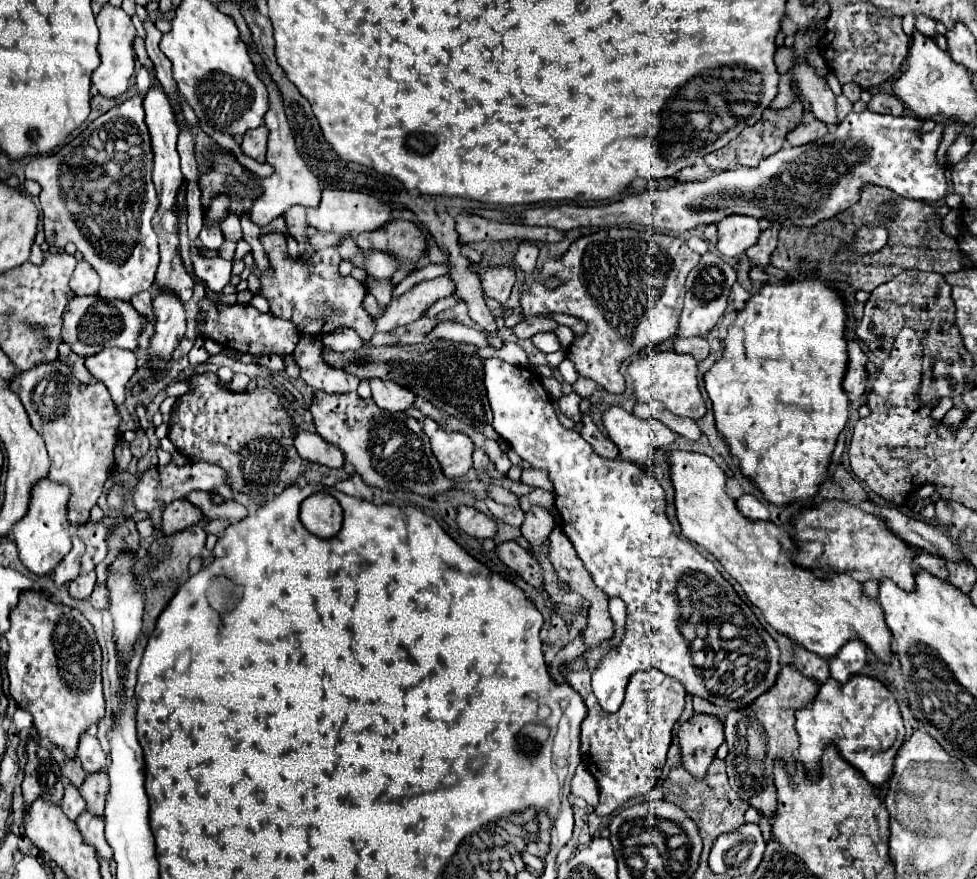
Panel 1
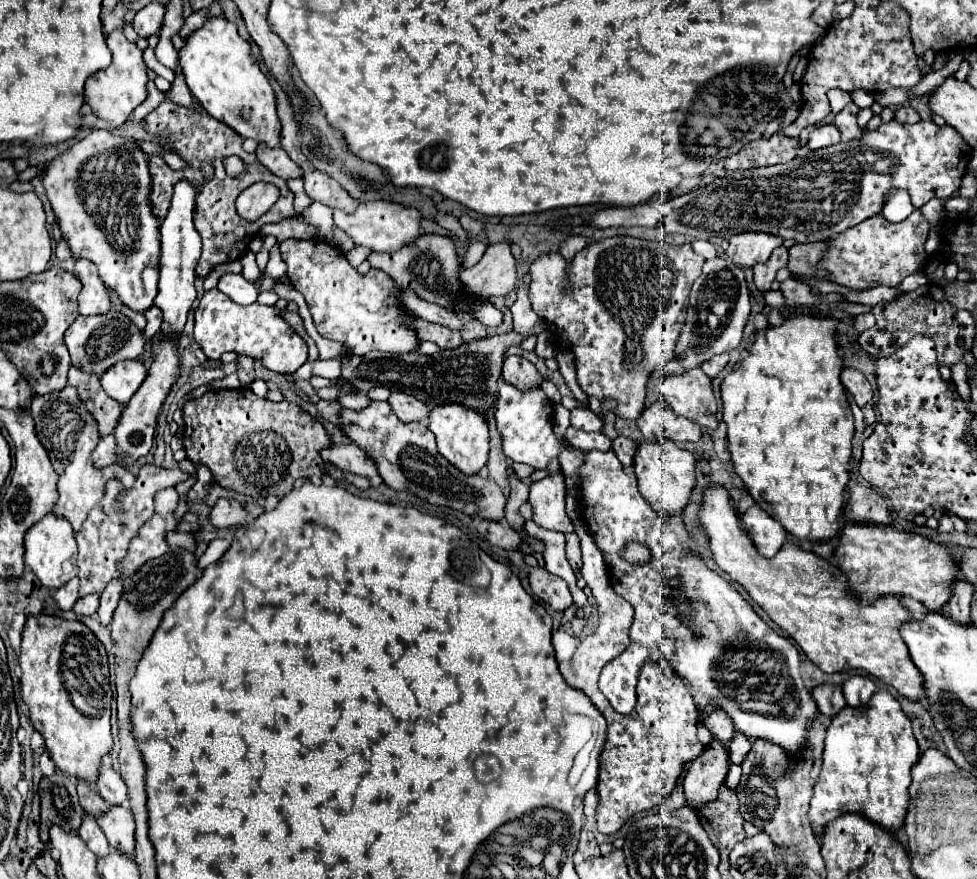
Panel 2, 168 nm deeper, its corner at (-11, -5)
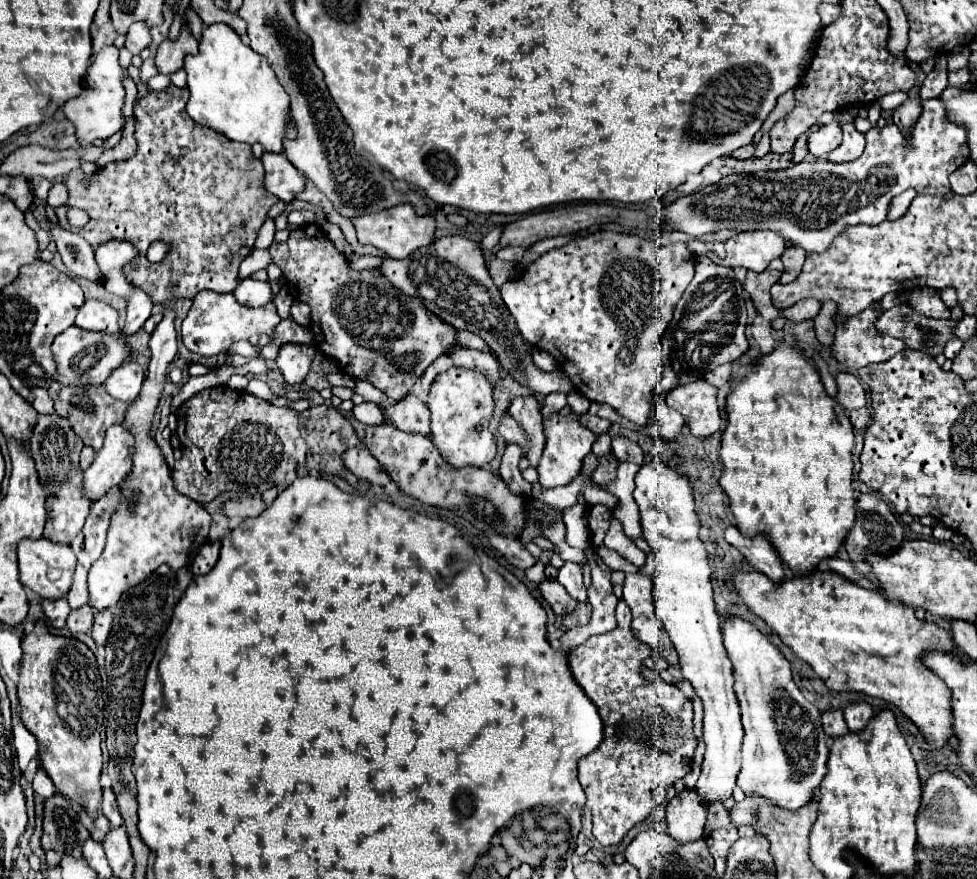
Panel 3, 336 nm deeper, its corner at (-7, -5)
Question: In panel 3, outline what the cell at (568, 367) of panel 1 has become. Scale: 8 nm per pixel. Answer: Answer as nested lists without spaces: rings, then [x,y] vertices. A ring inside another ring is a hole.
[[[608,432],[600,435],[600,437],[596,439],[594,447],[592,447],[592,453],[594,453],[598,459],[600,459],[602,455],[612,455],[612,445],[610,445],[610,441],[612,441],[612,437],[610,437]]]

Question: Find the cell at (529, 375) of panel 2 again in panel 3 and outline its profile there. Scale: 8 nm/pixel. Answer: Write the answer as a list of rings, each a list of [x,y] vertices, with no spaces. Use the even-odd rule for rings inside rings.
[[[524,395],[524,397],[514,397],[508,413],[518,421],[518,425],[526,431],[528,437],[528,453],[526,459],[530,461],[532,467],[538,465],[546,437],[542,431],[542,415],[540,415],[540,405],[534,401],[534,397]]]

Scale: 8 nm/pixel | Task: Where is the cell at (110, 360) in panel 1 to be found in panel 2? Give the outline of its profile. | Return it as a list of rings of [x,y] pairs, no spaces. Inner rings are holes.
[[[138,359],[118,361],[108,371],[104,371],[100,381],[102,381],[102,387],[106,389],[106,393],[112,399],[116,399],[118,403],[126,405],[130,401],[130,397],[142,385],[142,381],[146,379],[146,373],[148,371],[146,371],[144,363],[138,361]]]

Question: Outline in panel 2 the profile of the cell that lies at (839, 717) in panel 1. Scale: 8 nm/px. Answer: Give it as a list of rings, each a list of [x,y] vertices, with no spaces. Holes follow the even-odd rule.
[[[876,691],[868,703],[870,705],[856,709],[846,705],[832,717],[828,727],[822,771],[814,785],[810,803],[810,821],[816,835],[824,831],[826,823],[846,811],[866,815],[888,831],[896,831],[904,823],[910,767],[918,761],[920,749],[914,739],[910,719],[888,691]]]

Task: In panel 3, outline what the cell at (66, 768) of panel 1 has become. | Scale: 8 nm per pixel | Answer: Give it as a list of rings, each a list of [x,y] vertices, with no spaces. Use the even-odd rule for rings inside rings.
[[[82,813],[82,825],[90,831],[90,837],[92,837],[94,841],[98,841],[98,843],[102,843],[104,837],[106,837],[106,833],[110,831],[110,823],[106,821],[104,815],[98,815],[98,819],[90,819],[90,817],[86,817],[86,815]]]

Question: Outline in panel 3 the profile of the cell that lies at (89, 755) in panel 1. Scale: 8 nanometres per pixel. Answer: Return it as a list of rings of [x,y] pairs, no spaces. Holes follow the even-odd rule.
[[[112,789],[104,791],[104,801],[102,801],[102,813],[108,817],[112,827],[122,827],[122,817],[118,813],[118,805],[116,805],[116,797],[112,793]]]

